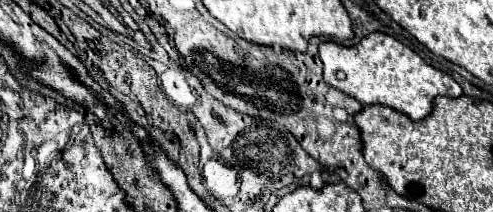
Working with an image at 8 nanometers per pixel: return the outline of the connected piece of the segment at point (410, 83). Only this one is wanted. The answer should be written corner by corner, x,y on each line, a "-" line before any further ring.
381,31
369,33
353,47
345,47
333,41
321,43
319,59
323,63
323,79
327,85
357,99
361,105
387,105
395,111
403,111
409,119
415,121
431,113
431,101
435,97
459,97
463,93
453,77
427,65
415,51

